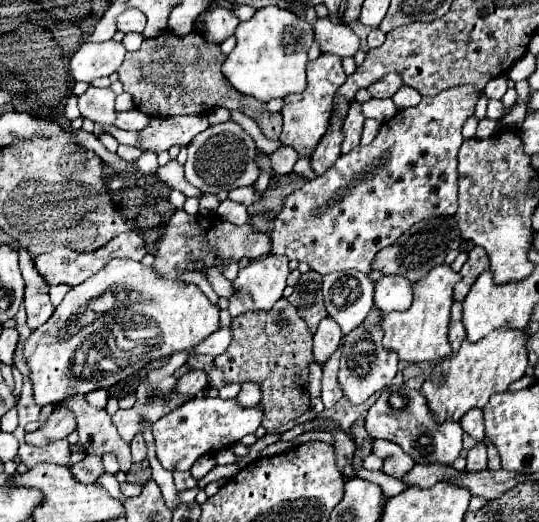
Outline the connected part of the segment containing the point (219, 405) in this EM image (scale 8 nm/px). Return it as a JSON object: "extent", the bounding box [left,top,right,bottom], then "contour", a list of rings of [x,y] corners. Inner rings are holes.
{"extent":[153,398,263,470],"contour":[[[193,398],[169,412],[153,424],[153,438],[157,446],[157,458],[165,470],[189,470],[193,462],[203,454],[213,454],[221,448],[233,446],[239,438],[253,434],[263,420],[261,408],[241,408],[233,398]]]}

